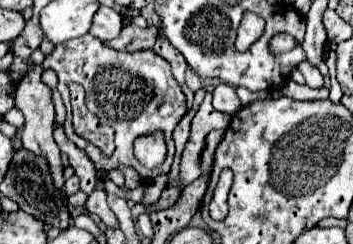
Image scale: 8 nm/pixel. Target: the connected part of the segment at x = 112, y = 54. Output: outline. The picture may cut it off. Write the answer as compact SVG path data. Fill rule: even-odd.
M87 35L87 37L77 37L75 41L67 41L63 45L57 45L51 55L45 57L43 69L55 69L59 75L59 93L63 97L63 103L67 107L67 119L65 119L65 133L67 137L77 145L83 141L81 135L75 133L73 121L71 121L71 103L69 103L69 83L79 83L83 85L87 97L87 109L99 117L101 123L111 125L115 129L115 151L113 155L103 155L97 157L93 163L103 169L117 169L119 165L131 165L137 169L137 173L143 179L151 179L157 175L163 175L169 171L173 157L175 157L175 141L173 141L173 129L181 121L181 117L187 113L187 103L185 95L175 81L171 73L171 65L157 55L155 51L135 51L135 53L121 53L111 47L107 47L101 39ZM163 129L165 131L165 141L167 141L167 159L161 169L145 169L139 165L139 161L133 155L133 141L139 135L145 135L149 131Z

